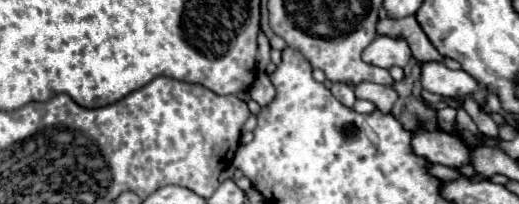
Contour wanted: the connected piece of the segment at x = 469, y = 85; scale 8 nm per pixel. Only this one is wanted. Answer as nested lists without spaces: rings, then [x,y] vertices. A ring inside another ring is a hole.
[[[443,62],[423,64],[421,84],[425,90],[439,96],[455,96],[455,98],[473,96],[479,106],[483,106],[487,98],[487,90],[475,78],[471,78],[463,70],[449,70]]]

